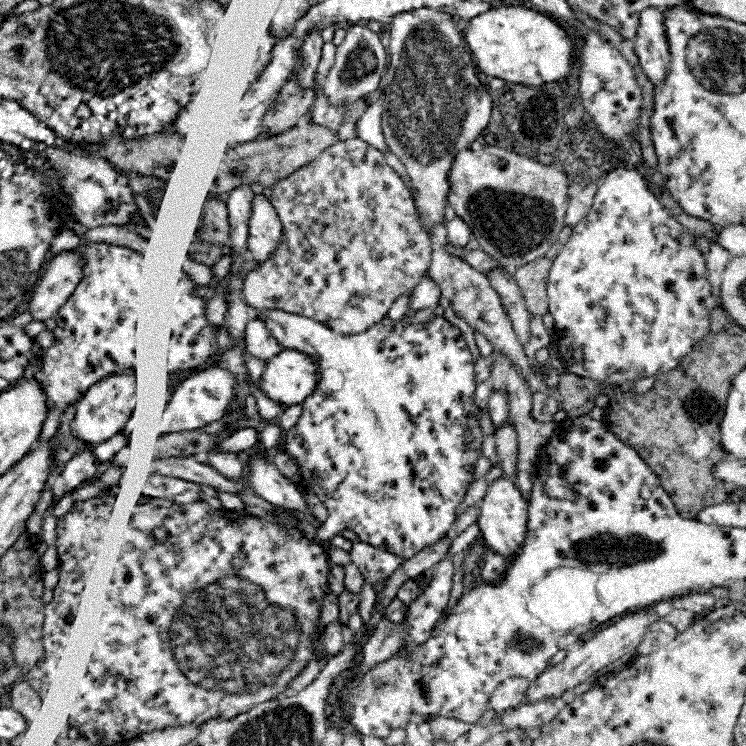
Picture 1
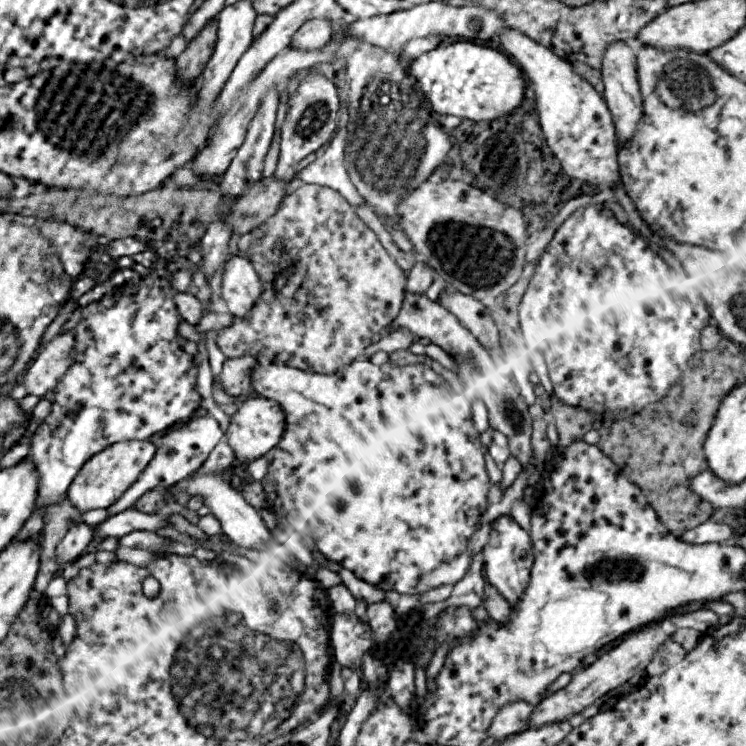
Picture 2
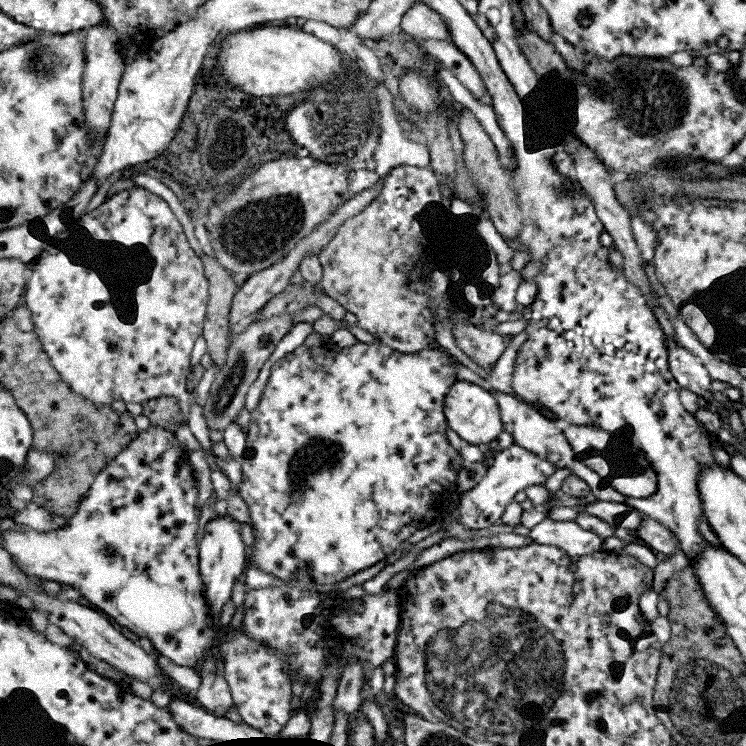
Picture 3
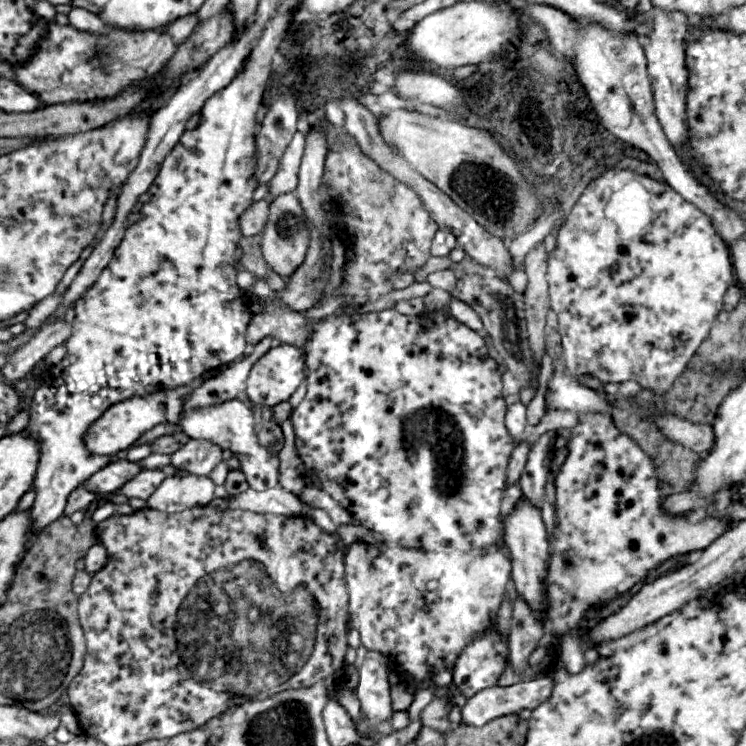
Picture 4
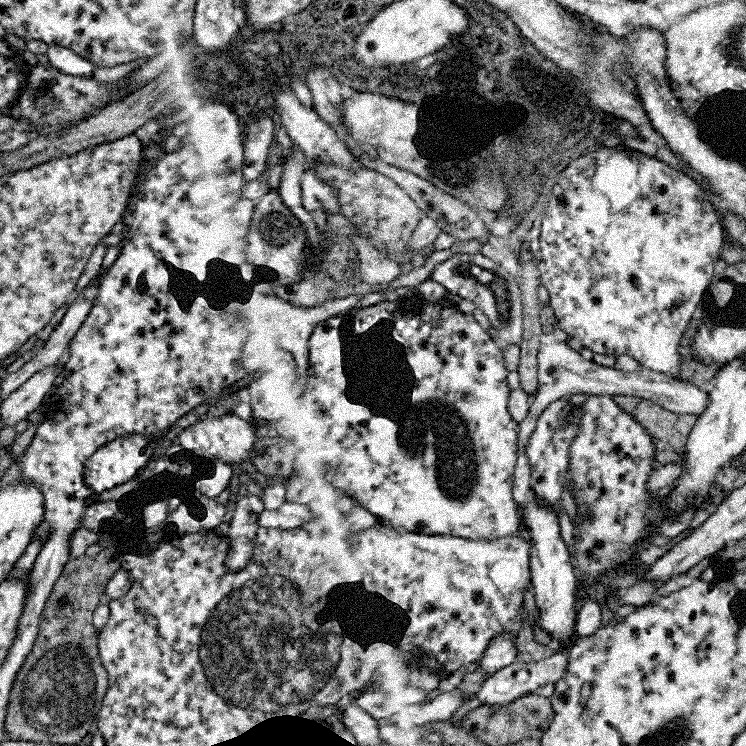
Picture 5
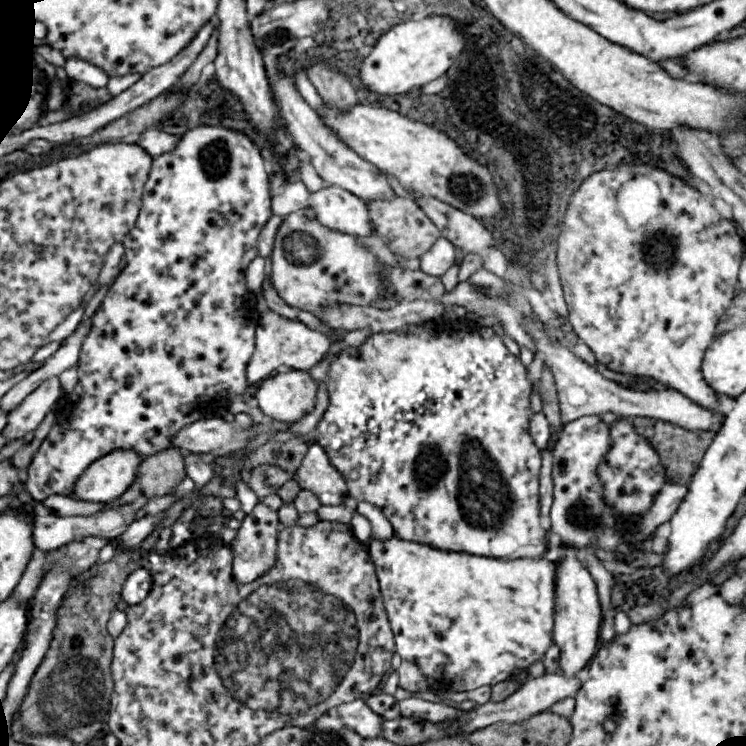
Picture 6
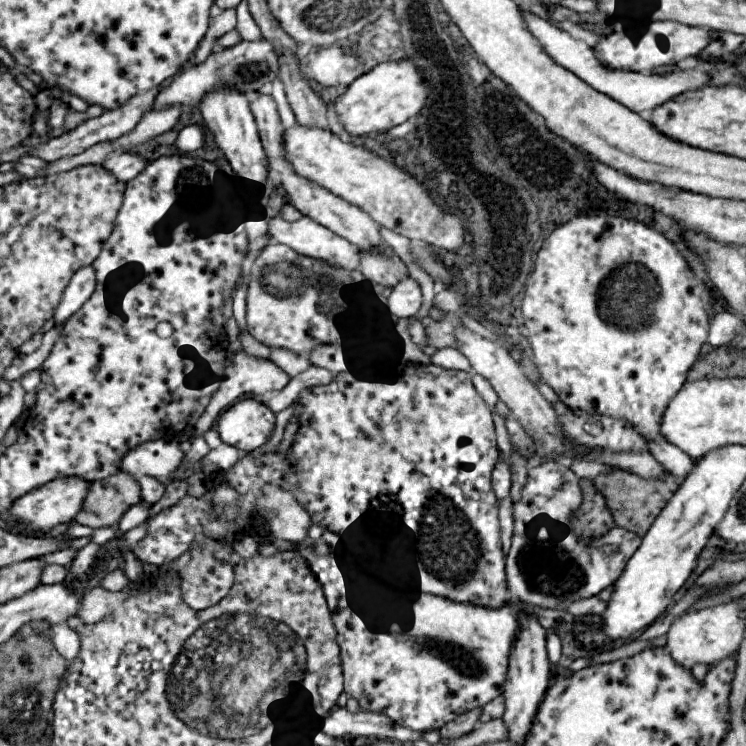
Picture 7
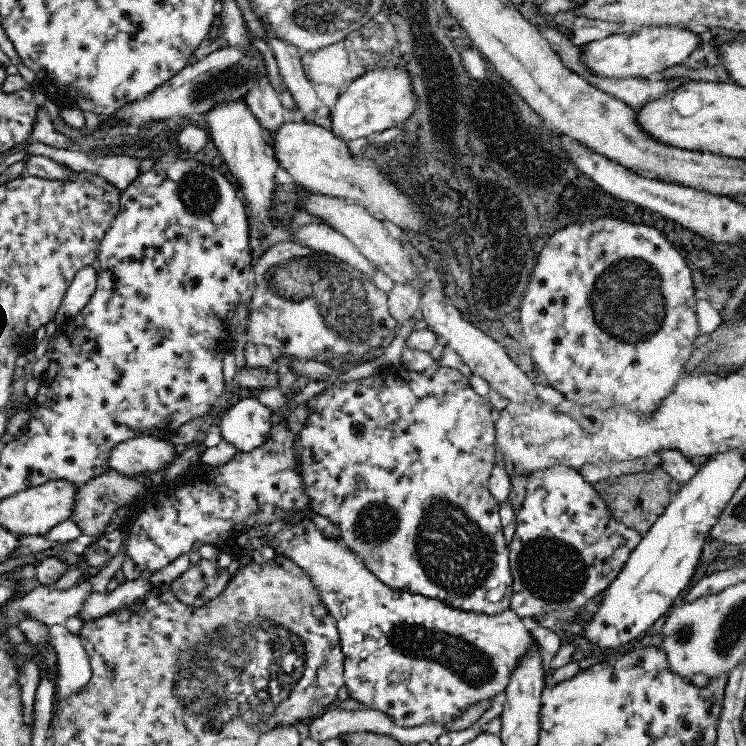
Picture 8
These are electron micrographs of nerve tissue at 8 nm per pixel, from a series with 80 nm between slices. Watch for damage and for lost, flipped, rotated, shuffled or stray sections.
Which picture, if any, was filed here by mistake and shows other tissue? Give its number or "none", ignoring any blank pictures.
none

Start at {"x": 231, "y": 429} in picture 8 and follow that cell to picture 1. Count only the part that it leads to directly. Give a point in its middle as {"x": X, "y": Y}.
{"x": 290, "y": 378}

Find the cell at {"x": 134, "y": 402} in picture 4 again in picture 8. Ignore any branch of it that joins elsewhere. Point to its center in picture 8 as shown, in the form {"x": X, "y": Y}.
{"x": 33, "y": 512}

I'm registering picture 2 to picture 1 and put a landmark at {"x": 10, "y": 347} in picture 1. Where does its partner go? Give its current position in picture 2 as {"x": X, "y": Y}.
{"x": 14, "y": 417}

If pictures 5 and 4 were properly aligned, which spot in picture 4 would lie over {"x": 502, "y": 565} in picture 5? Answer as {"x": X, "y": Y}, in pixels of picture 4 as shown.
{"x": 488, "y": 582}

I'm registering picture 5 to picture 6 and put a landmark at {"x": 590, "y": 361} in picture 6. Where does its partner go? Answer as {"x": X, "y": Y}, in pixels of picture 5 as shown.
{"x": 570, "y": 341}

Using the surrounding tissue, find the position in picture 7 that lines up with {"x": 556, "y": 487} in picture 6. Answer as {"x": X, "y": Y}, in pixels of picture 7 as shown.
{"x": 513, "y": 532}

